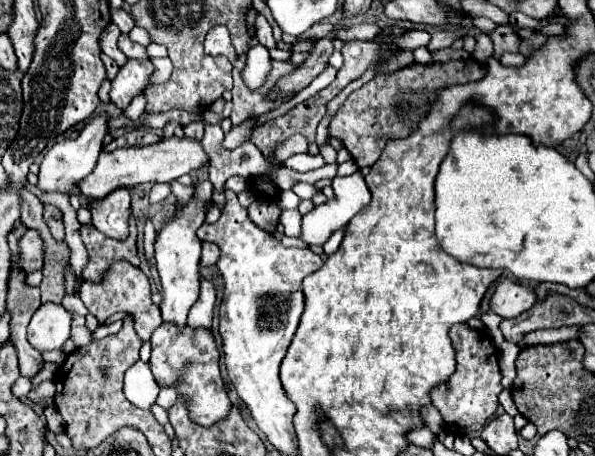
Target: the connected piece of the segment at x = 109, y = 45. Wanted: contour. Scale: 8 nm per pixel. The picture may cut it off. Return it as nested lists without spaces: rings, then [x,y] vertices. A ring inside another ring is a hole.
[[[109,23],[107,27],[105,27],[105,31],[101,31],[101,49],[103,49],[103,53],[105,55],[109,55],[111,59],[115,59],[117,61],[117,65],[121,67],[121,65],[125,65],[127,63],[127,57],[121,53],[121,49],[117,47],[117,39],[119,39],[119,35],[121,35],[121,31],[119,31],[119,27],[115,25],[115,23]]]

